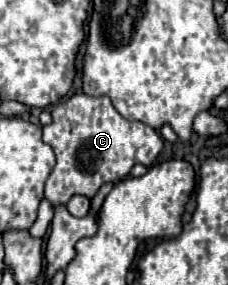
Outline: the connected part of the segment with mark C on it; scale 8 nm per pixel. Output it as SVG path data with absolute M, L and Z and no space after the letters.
M75 94L71 98L59 102L53 108L51 116L53 116L53 122L43 128L43 142L49 144L55 152L55 156L57 156L57 164L55 164L49 180L45 182L45 198L51 202L53 208L59 208L61 204L65 206L77 194L93 198L105 182L115 184L115 182L123 180L135 164L151 166L153 160L157 158L157 154L163 148L163 138L157 130L153 130L153 128L149 128L147 124L141 124L141 122L125 120L113 108L113 104L107 96L93 98L93 96L87 96L87 94Z

